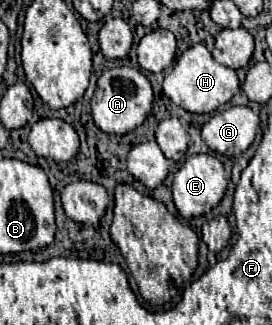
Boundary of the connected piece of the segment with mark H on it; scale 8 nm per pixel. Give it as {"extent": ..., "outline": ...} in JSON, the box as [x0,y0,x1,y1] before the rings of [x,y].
{"extent":[164,45,240,113],"outline":[[[192,45],[188,47],[174,63],[174,67],[164,75],[164,93],[180,107],[184,107],[190,113],[212,113],[220,105],[228,103],[238,91],[240,91],[240,81],[234,69],[228,69],[220,65],[212,53],[202,45]]]}

